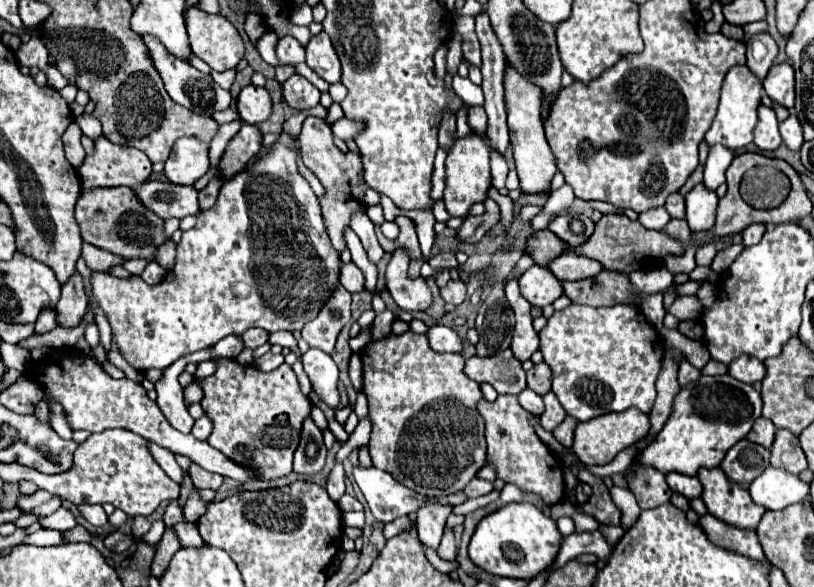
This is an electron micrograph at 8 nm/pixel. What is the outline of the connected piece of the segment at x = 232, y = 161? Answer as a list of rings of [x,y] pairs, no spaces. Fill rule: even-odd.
[[[242,124],[240,132],[230,140],[230,144],[226,146],[220,158],[218,176],[222,180],[230,180],[234,174],[246,168],[246,164],[258,154],[258,150],[262,150],[260,140],[262,140],[262,134],[256,126]]]

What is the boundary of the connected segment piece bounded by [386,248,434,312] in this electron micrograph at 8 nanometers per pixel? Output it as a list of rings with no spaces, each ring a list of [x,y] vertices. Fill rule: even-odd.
[[[396,248],[392,252],[392,258],[388,262],[388,268],[386,268],[386,288],[388,292],[392,294],[394,302],[396,304],[408,304],[408,312],[424,312],[432,306],[432,292],[430,292],[430,286],[426,284],[426,280],[420,276],[420,278],[408,278],[406,276],[406,270],[408,270],[408,262],[410,262],[410,256],[406,250],[402,248]]]

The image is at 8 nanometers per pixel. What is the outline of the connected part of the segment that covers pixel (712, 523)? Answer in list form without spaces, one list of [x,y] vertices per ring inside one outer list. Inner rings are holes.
[[[712,514],[702,516],[700,526],[706,530],[708,538],[714,540],[716,544],[730,548],[734,552],[752,556],[752,558],[762,558],[762,554],[760,554],[762,546],[758,542],[758,536],[756,536],[754,530],[742,530],[742,528],[728,526],[726,522],[714,518]]]

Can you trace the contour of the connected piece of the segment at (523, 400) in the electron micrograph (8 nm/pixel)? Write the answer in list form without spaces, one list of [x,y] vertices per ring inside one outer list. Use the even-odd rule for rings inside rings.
[[[522,390],[522,394],[518,394],[518,400],[520,400],[520,406],[524,408],[524,410],[528,410],[530,414],[534,414],[534,416],[542,416],[542,412],[544,412],[544,402],[542,402],[542,398],[538,396],[538,394],[534,394],[532,390]]]

